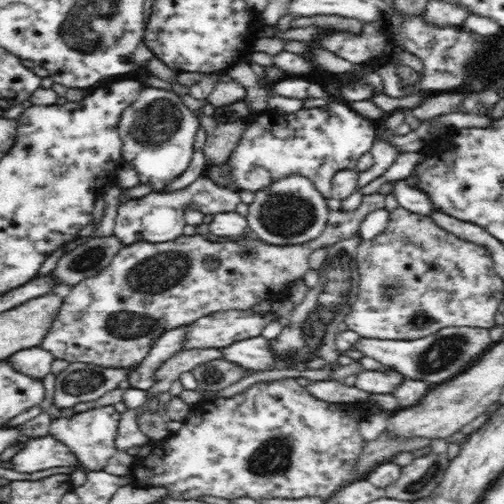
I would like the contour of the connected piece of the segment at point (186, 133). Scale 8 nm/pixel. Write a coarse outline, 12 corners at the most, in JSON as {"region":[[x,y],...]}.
{"region":[[144,86],[116,126],[122,160],[166,190],[192,160],[197,112]]}

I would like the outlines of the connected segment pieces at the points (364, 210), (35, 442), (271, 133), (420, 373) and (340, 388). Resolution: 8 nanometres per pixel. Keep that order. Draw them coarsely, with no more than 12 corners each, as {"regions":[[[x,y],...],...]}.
{"regions":[[[180,235],[121,248],[63,298],[41,347],[130,369],[163,333],[287,294],[318,238]],[[50,434],[23,439],[5,465],[24,474],[56,466],[79,469],[71,489],[86,482],[84,466]],[[349,103],[252,112],[228,157],[258,192],[298,174],[329,198],[378,126]],[[487,328],[414,340],[361,337],[352,349],[406,379],[458,376],[493,344]],[[336,379],[312,381],[314,397],[329,403],[366,403],[369,392]]]}

